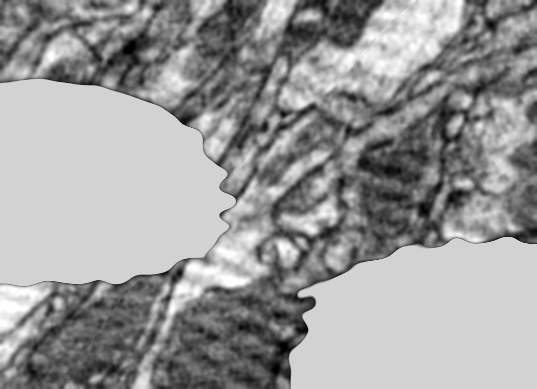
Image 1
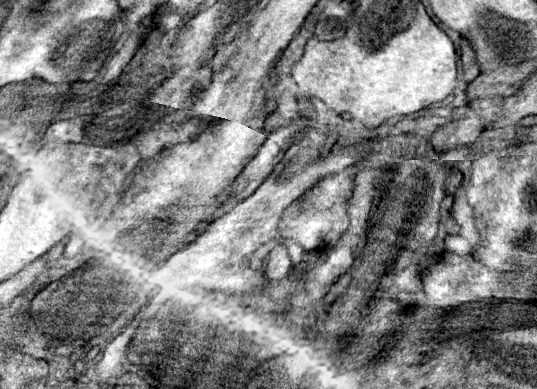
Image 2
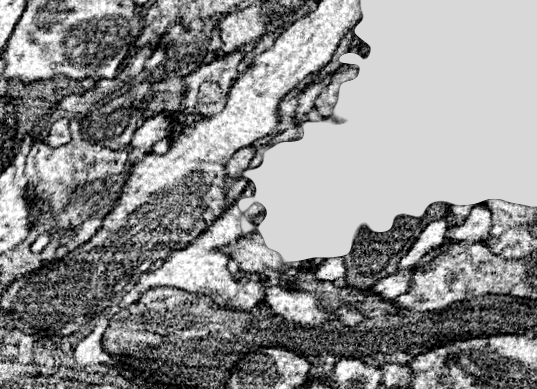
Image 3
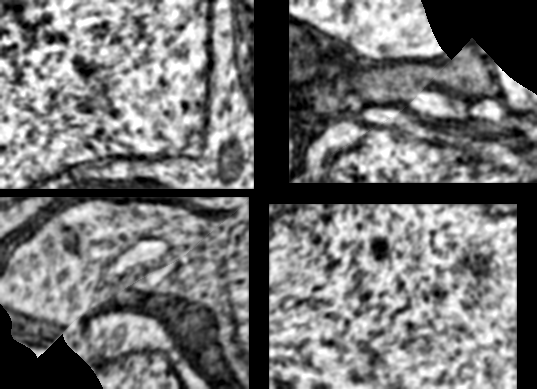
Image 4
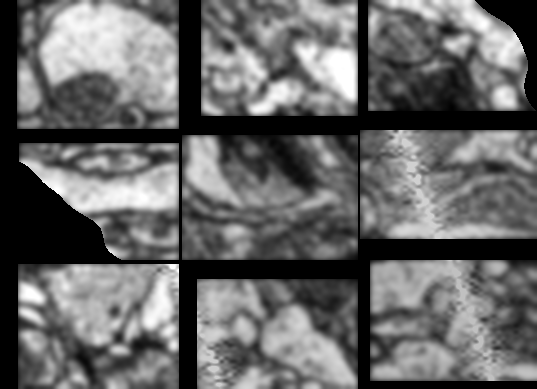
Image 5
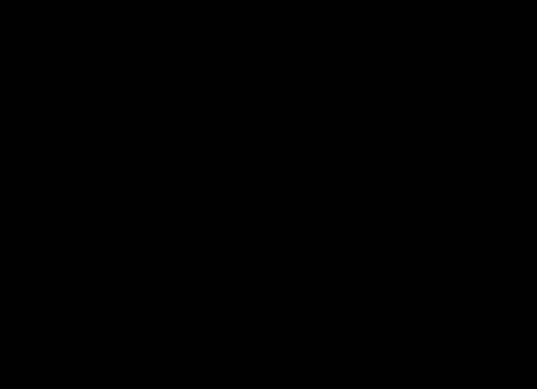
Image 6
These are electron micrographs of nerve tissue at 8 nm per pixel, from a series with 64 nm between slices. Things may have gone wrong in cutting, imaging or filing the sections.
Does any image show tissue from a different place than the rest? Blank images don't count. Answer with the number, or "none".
4

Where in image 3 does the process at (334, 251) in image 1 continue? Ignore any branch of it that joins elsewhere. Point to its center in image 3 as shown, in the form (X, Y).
(331, 269)

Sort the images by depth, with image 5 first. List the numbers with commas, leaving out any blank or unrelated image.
5, 3, 2, 1

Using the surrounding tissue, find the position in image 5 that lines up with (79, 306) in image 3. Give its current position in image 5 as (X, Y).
(309, 231)

